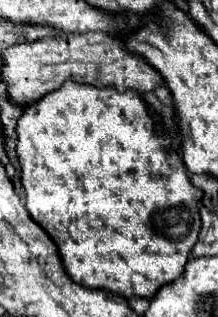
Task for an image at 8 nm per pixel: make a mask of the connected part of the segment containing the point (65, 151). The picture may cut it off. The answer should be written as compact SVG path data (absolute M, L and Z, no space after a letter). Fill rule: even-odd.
M66 82L66 84L62 84L62 88L46 94L42 100L30 104L22 112L18 126L16 126L16 134L18 134L16 154L18 154L20 166L22 166L22 186L26 190L26 208L30 212L30 216L58 244L64 268L74 282L78 282L86 288L110 290L110 292L122 294L126 298L130 298L130 296L152 298L162 284L168 284L182 274L182 270L190 258L190 252L198 240L198 232L200 232L200 224L202 224L200 214L198 214L202 192L198 192L198 188L192 186L180 156L170 150L170 140L166 142L160 136L156 136L150 108L138 92L134 92L134 90L118 92L114 88L94 88L94 86L86 86L86 84L78 84L78 82Z

